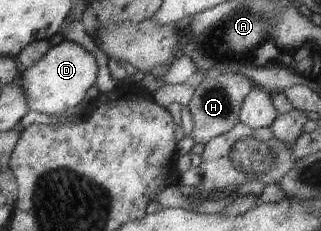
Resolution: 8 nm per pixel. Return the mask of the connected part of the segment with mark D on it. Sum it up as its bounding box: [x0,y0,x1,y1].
[20,39,98,114]

